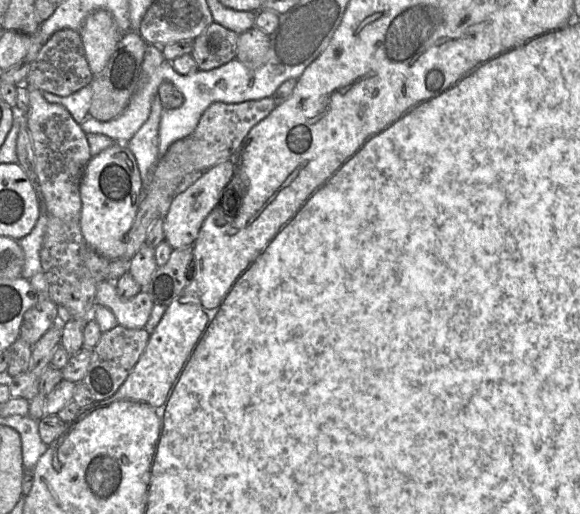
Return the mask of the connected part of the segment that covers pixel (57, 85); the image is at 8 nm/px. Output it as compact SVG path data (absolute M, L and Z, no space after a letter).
M62 29L51 35L43 44L37 57L31 62L23 84L66 97L90 85L93 78L79 31Z

